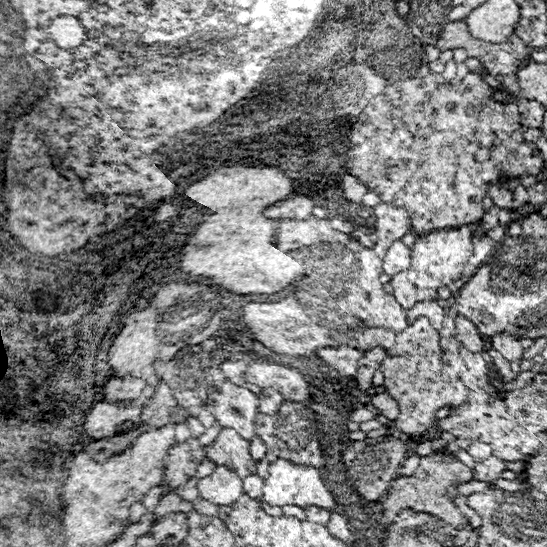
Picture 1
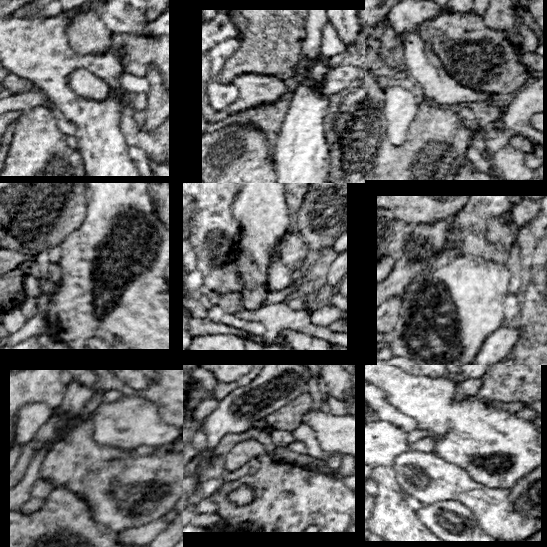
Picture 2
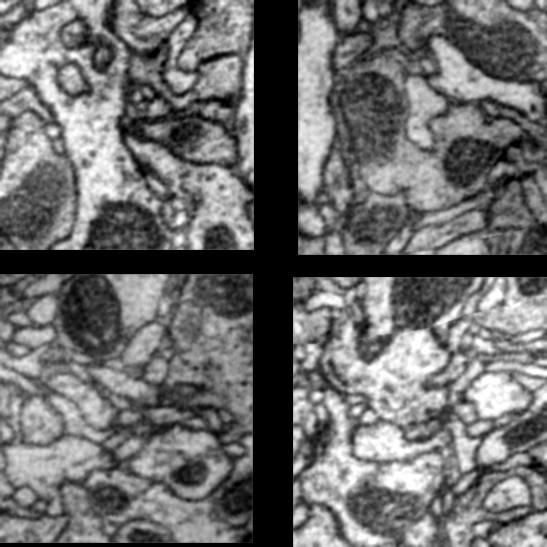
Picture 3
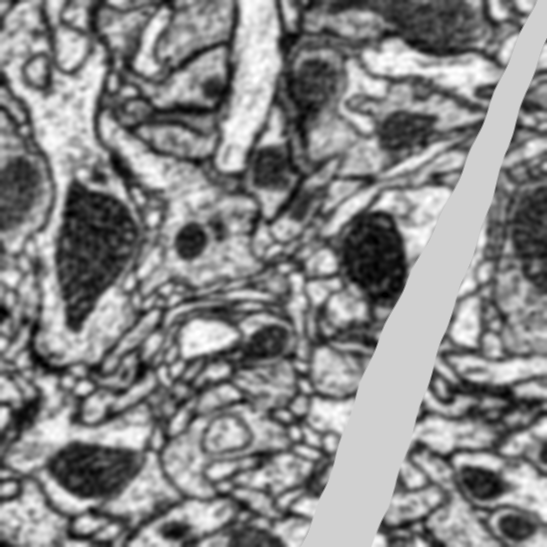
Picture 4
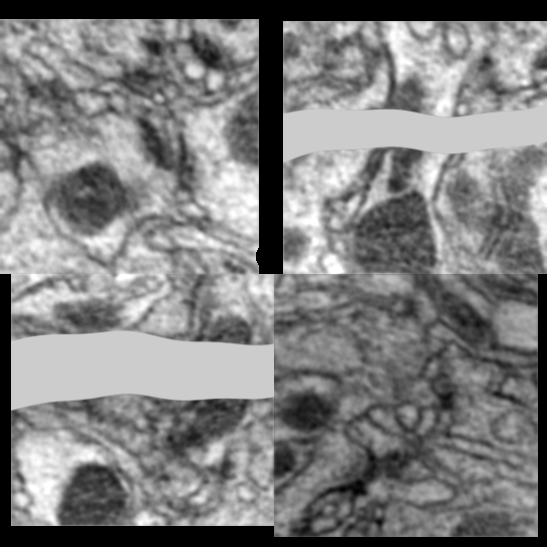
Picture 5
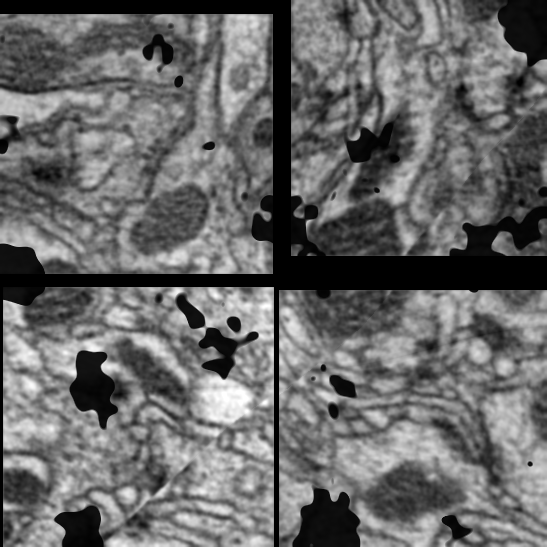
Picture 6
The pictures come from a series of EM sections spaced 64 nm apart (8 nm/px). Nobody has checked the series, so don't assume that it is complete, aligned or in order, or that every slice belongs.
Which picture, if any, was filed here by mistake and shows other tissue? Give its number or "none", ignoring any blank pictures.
1

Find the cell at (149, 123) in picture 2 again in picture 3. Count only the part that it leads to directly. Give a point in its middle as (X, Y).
(157, 108)

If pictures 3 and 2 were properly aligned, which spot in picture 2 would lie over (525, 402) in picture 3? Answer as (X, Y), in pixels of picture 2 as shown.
(262, 369)

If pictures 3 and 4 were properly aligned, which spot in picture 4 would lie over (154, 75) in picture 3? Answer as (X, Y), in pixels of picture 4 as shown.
(128, 69)

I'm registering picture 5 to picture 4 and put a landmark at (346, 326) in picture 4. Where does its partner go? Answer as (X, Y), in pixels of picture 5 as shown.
(389, 288)

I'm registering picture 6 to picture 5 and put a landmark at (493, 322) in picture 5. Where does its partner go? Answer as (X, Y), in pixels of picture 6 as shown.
(200, 397)

